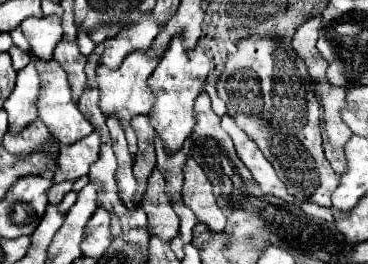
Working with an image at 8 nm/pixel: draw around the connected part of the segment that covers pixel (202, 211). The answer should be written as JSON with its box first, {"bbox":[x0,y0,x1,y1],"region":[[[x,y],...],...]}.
{"bbox":[183,158,227,232],"region":[[[189,158],[185,164],[183,202],[197,216],[199,222],[209,226],[209,230],[221,232],[225,228],[227,220],[215,202],[215,196],[211,192],[211,182],[193,158]]]}

